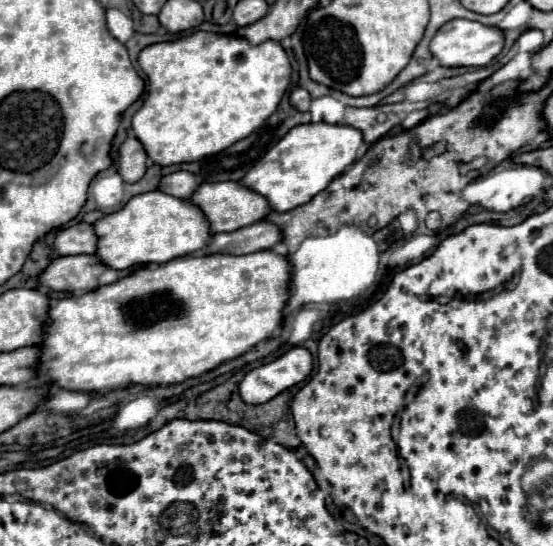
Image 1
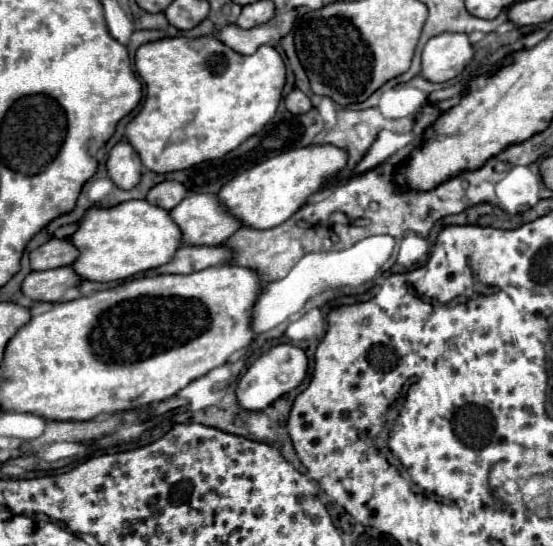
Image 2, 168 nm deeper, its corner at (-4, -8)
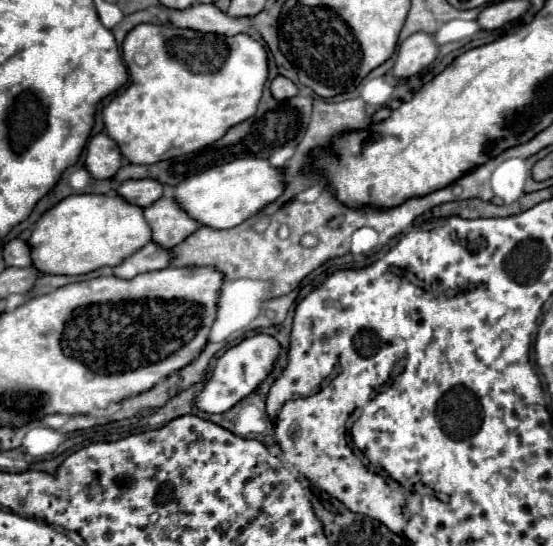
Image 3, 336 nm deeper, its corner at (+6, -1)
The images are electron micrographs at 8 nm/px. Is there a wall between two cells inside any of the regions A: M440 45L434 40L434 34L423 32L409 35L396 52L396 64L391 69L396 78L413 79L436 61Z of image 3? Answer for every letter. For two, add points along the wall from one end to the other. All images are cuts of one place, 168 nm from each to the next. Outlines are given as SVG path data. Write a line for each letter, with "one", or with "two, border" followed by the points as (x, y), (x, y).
A: one

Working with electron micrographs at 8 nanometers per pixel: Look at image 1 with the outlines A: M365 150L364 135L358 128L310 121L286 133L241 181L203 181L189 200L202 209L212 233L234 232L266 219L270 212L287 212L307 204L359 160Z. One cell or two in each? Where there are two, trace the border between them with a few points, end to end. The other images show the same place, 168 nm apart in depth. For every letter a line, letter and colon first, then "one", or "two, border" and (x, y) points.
A: two, border (240, 181), (247, 187), (260, 193), (273, 210)

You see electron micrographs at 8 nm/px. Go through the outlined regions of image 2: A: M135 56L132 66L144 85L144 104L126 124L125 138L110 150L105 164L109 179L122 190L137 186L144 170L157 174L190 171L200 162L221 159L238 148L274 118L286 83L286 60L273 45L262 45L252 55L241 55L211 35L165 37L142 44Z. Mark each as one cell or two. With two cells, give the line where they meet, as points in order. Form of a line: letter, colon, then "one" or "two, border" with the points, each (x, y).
A: two, border (124, 139), (133, 147), (144, 169)

